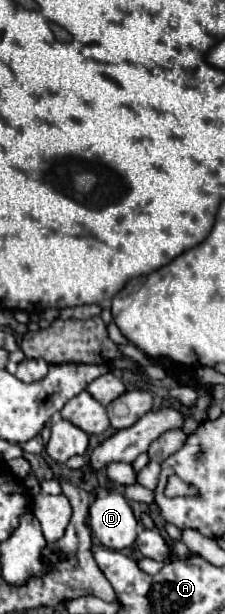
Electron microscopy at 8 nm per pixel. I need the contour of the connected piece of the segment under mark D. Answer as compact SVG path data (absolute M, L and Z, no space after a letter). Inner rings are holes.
M108 491L96 497L90 507L88 525L108 549L126 549L136 541L138 519L122 493Z

